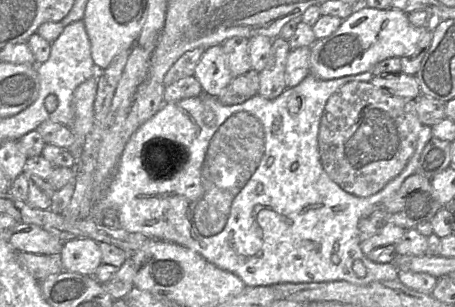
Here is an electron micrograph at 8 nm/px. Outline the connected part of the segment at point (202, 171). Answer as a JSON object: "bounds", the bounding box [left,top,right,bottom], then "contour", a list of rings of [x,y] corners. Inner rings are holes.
{"bounds":[91,71,432,286],"contour":[[[371,71],[356,75],[348,75],[336,79],[322,80],[312,74],[306,76],[298,85],[287,87],[278,97],[265,99],[259,94],[236,105],[223,105],[217,97],[202,93],[196,97],[185,98],[176,102],[164,103],[161,109],[149,120],[143,123],[131,136],[126,144],[116,168],[110,186],[99,202],[91,207],[91,216],[94,221],[102,223],[103,212],[115,209],[118,212],[120,228],[134,233],[142,233],[149,238],[174,242],[187,247],[215,266],[230,271],[239,276],[246,286],[266,286],[278,283],[313,283],[330,281],[347,281],[356,285],[366,285],[374,281],[396,280],[399,270],[392,263],[378,263],[369,259],[361,250],[358,222],[364,212],[371,206],[381,203],[396,192],[406,178],[416,173],[419,158],[425,145],[432,138],[432,126],[422,125],[417,147],[405,169],[390,181],[382,190],[368,196],[358,197],[344,191],[325,172],[319,153],[318,134],[321,116],[329,97],[341,86],[352,81],[371,81]],[[297,94],[303,98],[303,108],[299,113],[289,113],[288,99]]]}

